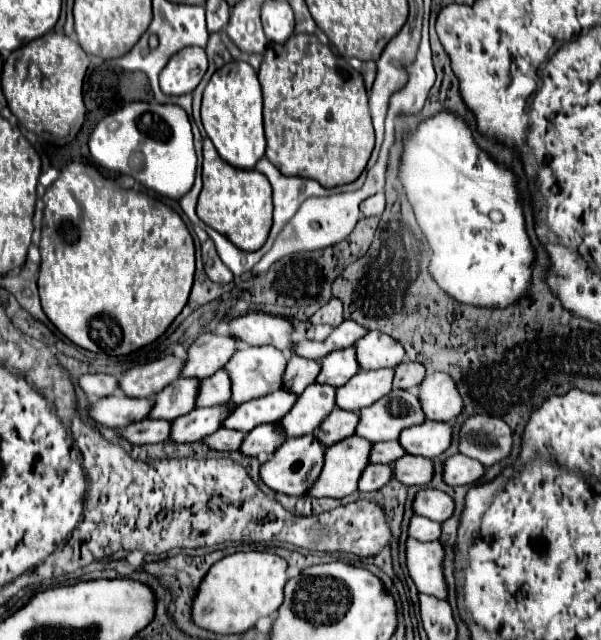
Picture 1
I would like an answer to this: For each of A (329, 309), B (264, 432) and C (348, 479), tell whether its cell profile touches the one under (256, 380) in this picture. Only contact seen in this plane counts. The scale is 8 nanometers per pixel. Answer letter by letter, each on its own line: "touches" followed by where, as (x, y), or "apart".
A: apart
B: apart
C: apart

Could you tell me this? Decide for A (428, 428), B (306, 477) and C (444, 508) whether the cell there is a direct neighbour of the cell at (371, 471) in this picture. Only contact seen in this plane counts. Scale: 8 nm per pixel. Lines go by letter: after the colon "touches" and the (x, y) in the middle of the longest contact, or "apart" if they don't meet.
A: apart
B: apart
C: apart

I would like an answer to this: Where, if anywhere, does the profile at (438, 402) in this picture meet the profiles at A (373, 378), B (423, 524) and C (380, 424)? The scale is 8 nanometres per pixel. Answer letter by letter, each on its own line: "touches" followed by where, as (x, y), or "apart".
A: apart
B: apart
C: touches (420, 405)

